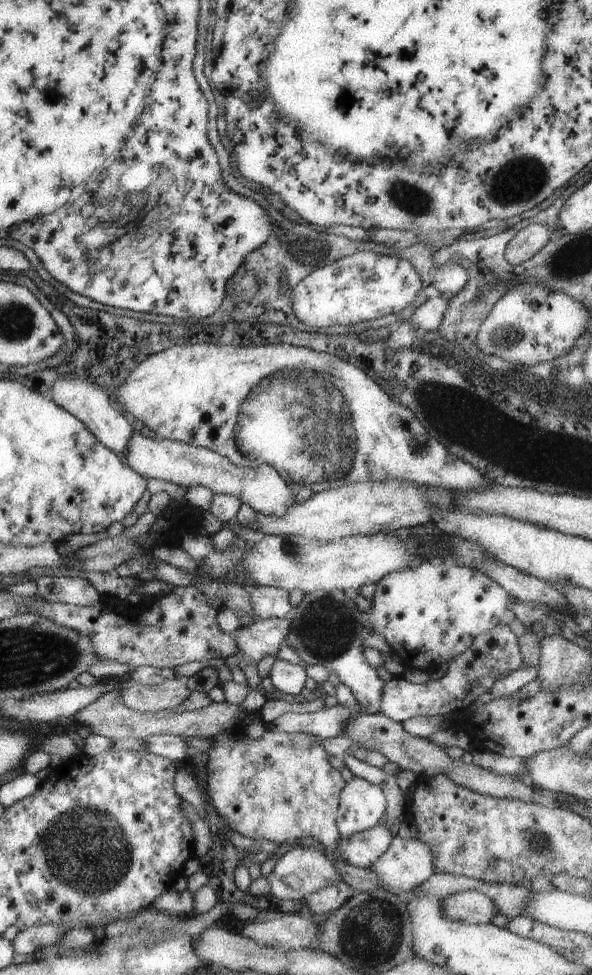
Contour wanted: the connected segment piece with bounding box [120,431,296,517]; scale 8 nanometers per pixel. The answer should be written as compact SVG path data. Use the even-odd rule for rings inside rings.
M137 431L129 435L125 452L120 456L123 464L145 480L163 480L183 487L205 487L214 493L236 496L255 513L272 517L282 517L295 503L295 497L287 483L279 476L278 470L271 465L240 467L219 453L203 447L194 447L181 441L144 437Z

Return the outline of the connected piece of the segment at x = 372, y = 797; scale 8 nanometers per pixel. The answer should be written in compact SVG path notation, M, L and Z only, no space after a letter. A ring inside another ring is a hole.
M352 776L339 793L336 825L340 836L351 836L373 827L385 805L383 791L377 785Z

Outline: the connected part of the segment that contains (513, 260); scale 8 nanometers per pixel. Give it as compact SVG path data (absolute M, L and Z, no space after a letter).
M533 223L525 225L507 242L504 257L509 264L521 264L529 260L550 239L551 229L548 226Z

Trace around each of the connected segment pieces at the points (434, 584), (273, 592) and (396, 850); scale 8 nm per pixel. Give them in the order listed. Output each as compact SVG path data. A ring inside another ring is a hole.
M425 561L418 567L387 573L374 584L370 610L365 613L364 627L369 634L383 638L405 671L438 672L452 658L462 653L478 634L499 624L507 609L508 594L481 571L457 567L447 562Z
M257 585L247 591L255 618L280 619L288 616L291 605L287 601L286 590Z
M399 835L392 837L387 850L377 857L369 869L376 874L379 889L398 896L421 884L435 872L431 849L417 838L403 840Z

